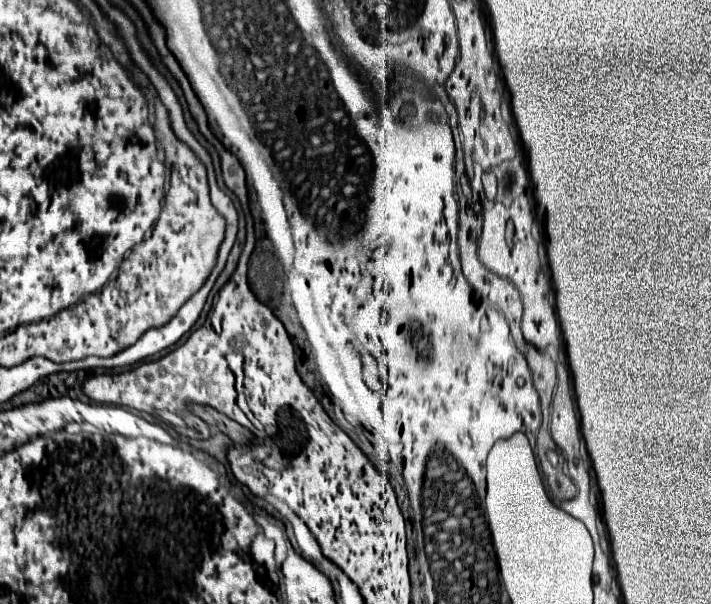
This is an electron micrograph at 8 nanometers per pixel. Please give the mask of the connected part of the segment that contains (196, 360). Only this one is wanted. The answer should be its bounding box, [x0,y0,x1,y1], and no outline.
[82,321,256,437]

